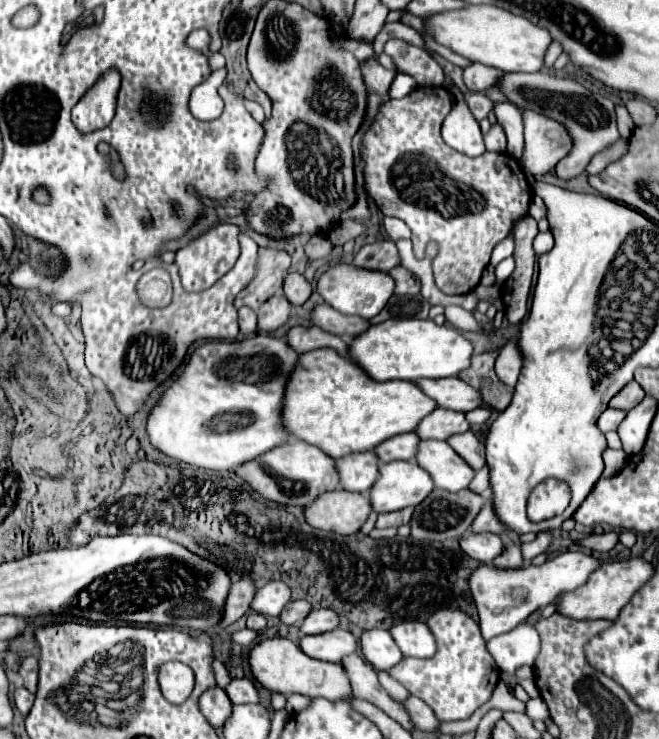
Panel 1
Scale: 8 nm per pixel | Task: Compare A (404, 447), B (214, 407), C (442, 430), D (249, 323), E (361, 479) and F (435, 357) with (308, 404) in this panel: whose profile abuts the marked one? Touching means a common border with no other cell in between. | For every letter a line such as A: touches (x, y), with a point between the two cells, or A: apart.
A: touches (391, 437)
B: touches (283, 397)
C: touches (424, 417)
D: apart
E: touches (353, 453)
F: touches (371, 377)

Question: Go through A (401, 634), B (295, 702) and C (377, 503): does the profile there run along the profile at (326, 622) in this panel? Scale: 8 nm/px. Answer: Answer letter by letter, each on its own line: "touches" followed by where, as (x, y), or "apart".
A: apart
B: apart
C: apart

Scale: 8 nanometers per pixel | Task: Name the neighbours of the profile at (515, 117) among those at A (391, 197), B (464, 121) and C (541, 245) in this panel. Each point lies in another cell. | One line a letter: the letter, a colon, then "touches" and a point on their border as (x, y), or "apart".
A: touches (511, 155)
B: apart
C: apart

